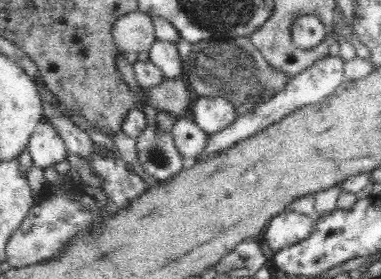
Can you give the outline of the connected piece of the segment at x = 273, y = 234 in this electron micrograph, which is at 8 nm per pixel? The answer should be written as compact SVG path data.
M285 211L275 215L267 223L267 227L259 239L263 243L267 255L272 256L273 253L284 247L307 239L315 231L317 225L315 216Z

